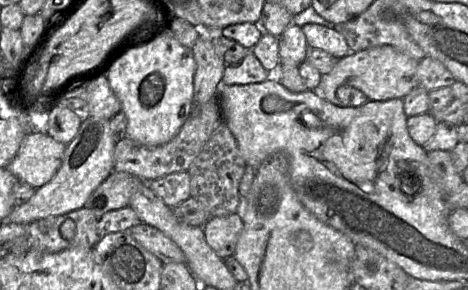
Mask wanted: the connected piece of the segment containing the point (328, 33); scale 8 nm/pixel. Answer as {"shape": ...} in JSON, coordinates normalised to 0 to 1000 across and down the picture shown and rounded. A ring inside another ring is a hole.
{"shape":[[[660,79],[645,90],[656,152],[675,169],[688,169],[718,203],[729,203],[748,183],[748,166],[731,117],[709,97],[684,83]]]}

